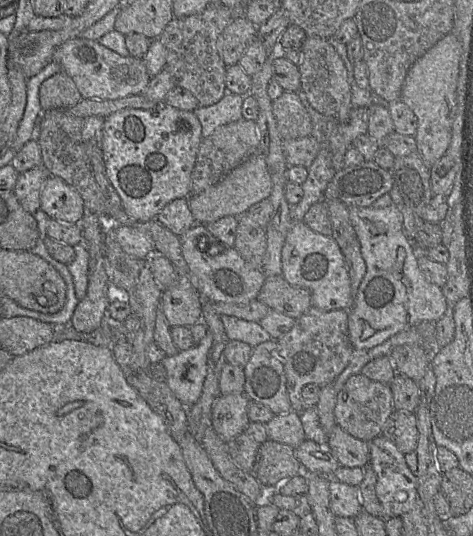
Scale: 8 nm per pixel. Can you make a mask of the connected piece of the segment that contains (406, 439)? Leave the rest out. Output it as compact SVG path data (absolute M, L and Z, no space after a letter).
M393 410L384 423L382 435L391 440L403 454L414 452L418 441L415 413Z

